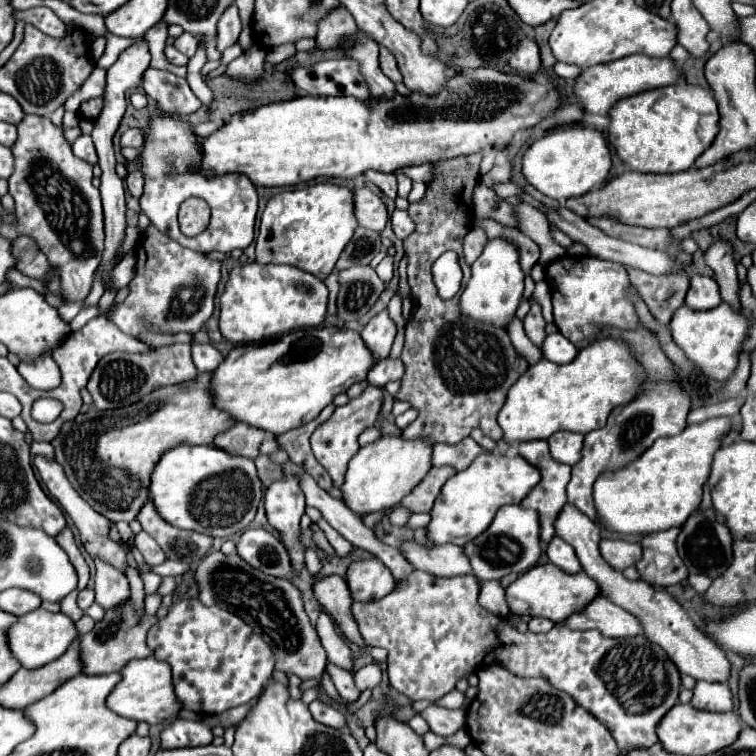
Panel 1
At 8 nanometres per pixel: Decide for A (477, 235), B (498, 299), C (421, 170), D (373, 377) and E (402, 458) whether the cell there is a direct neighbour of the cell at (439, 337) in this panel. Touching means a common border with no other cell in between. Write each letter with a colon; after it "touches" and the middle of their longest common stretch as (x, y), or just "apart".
A: touches (462, 245)
B: touches (482, 321)
C: touches (430, 173)
D: touches (403, 367)
E: touches (418, 437)

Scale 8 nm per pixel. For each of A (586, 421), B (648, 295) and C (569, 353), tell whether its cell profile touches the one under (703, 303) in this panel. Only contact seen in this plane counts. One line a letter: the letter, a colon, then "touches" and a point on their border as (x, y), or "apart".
A: apart
B: touches (687, 290)
C: apart

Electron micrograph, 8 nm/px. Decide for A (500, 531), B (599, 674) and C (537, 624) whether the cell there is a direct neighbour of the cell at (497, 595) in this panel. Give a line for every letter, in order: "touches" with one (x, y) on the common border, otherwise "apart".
A: touches (488, 580)
B: touches (485, 608)
C: apart

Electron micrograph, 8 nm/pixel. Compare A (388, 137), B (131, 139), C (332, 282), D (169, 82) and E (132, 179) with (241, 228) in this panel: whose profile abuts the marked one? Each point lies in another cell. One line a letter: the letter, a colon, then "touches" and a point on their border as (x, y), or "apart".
A: touches (218, 176)
B: touches (145, 139)
C: apart
D: touches (170, 115)
E: touches (143, 181)

